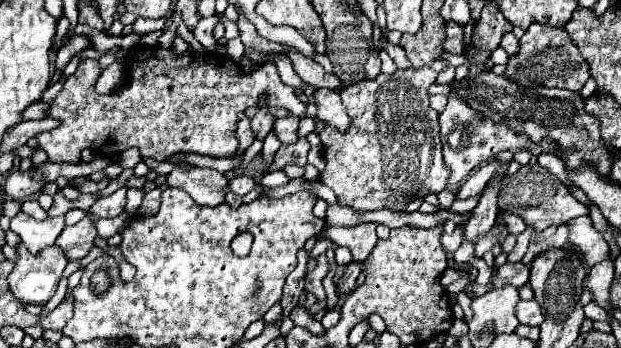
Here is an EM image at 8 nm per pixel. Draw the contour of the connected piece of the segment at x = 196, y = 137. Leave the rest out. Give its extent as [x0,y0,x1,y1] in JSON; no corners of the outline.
[36,46,306,164]

